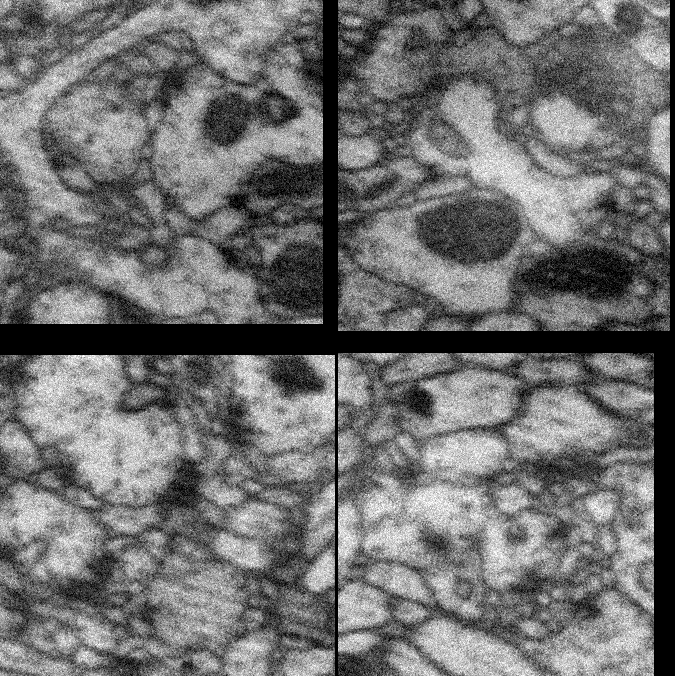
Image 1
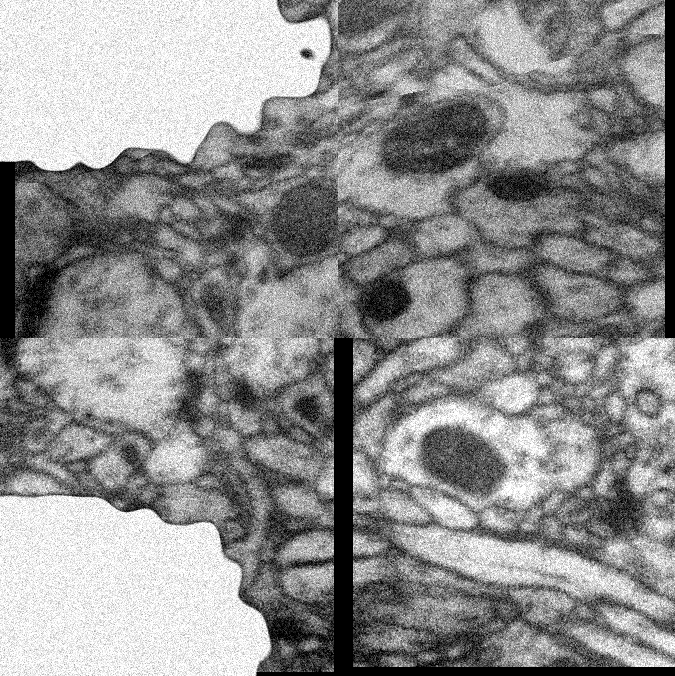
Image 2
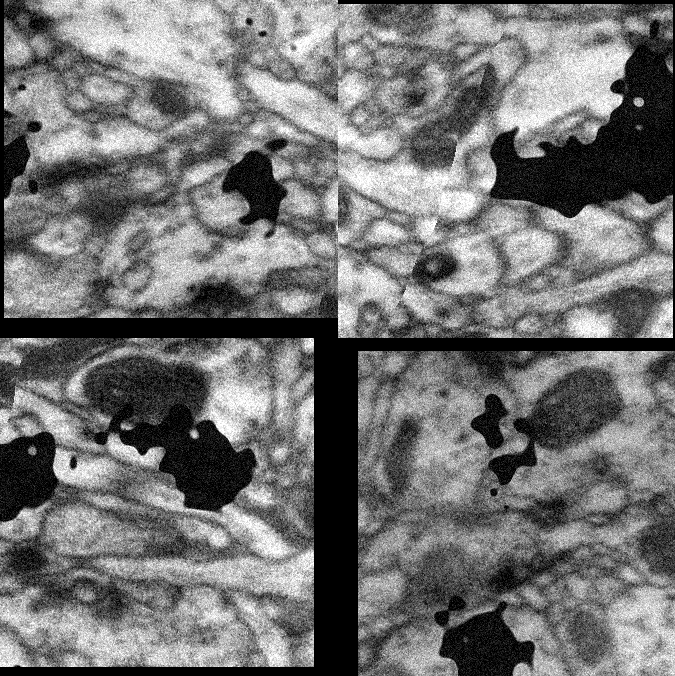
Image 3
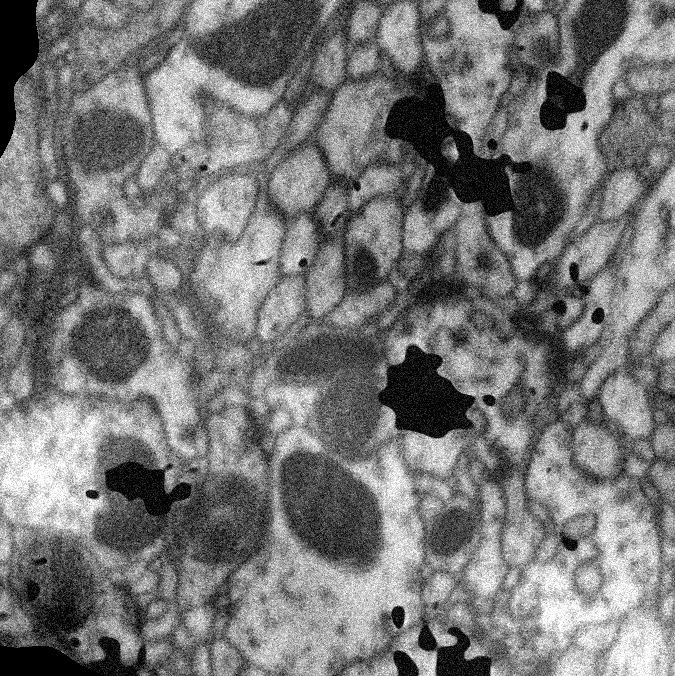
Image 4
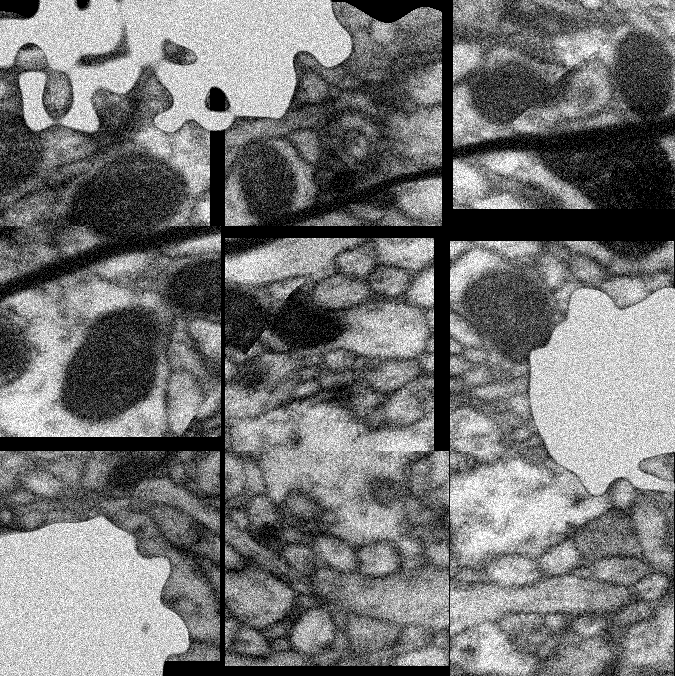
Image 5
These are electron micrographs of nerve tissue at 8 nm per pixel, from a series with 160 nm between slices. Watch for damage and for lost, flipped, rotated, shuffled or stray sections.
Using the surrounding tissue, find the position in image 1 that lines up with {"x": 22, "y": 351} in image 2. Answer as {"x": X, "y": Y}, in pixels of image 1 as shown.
{"x": 25, "y": 425}

